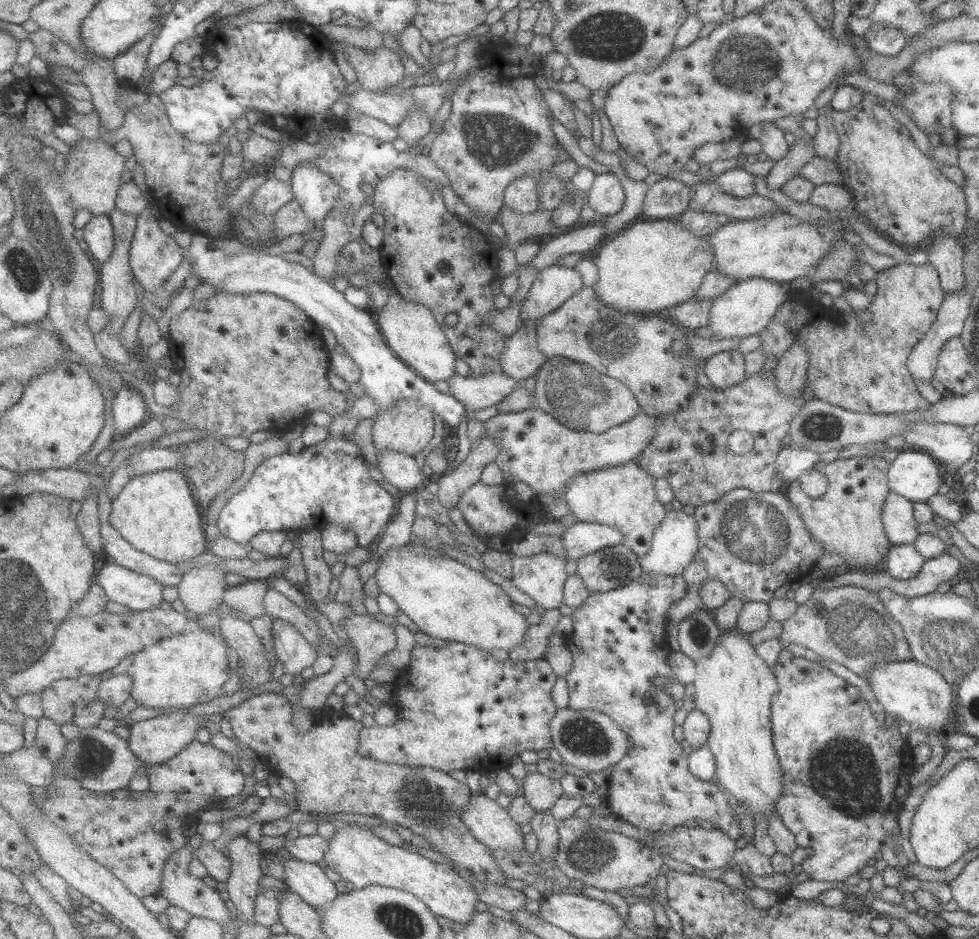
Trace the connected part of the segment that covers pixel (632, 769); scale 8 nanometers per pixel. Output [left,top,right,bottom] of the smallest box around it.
[565,571,742,841]

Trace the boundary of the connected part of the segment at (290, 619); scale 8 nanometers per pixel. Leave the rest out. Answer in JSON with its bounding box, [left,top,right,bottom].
[265,588,321,647]

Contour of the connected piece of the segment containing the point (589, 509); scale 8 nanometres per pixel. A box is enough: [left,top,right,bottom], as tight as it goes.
[564,460,666,558]

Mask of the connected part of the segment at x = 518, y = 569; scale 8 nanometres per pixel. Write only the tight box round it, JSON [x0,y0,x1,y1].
[512,552,569,609]

